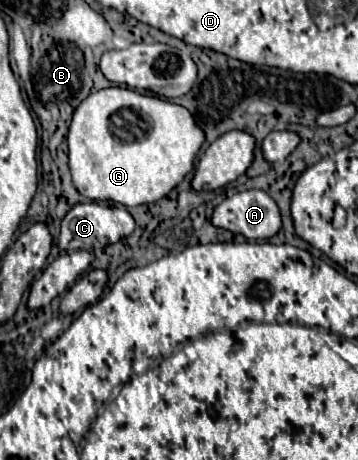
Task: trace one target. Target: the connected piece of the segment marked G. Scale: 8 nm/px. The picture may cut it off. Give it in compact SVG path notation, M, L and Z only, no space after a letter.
M110 87L92 93L82 101L72 117L68 131L70 171L80 195L92 201L114 201L122 205L144 205L168 195L194 167L194 157L204 143L204 131L196 125L188 109L168 103L154 95L142 95L124 87Z

